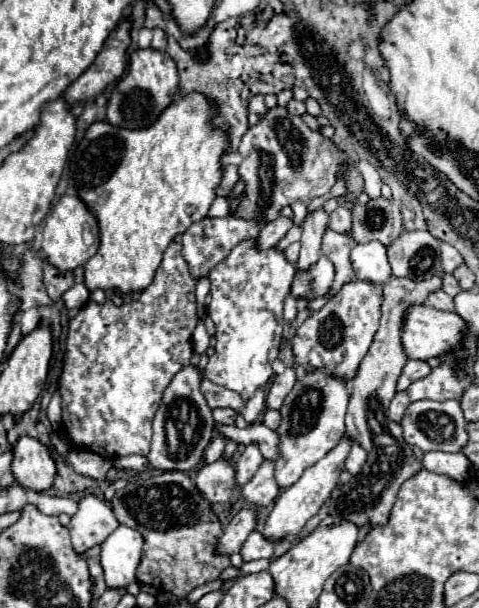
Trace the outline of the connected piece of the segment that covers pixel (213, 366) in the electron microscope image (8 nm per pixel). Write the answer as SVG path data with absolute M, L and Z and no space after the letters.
M255 239L241 241L237 247L231 249L231 253L211 269L209 281L211 281L211 295L213 301L209 303L209 317L215 323L215 355L209 357L205 377L225 389L237 391L243 395L243 399L253 397L253 393L269 381L273 375L273 361L279 355L281 339L283 339L283 303L285 297L291 293L291 283L295 279L295 265L285 257L283 251L277 247L259 249Z

